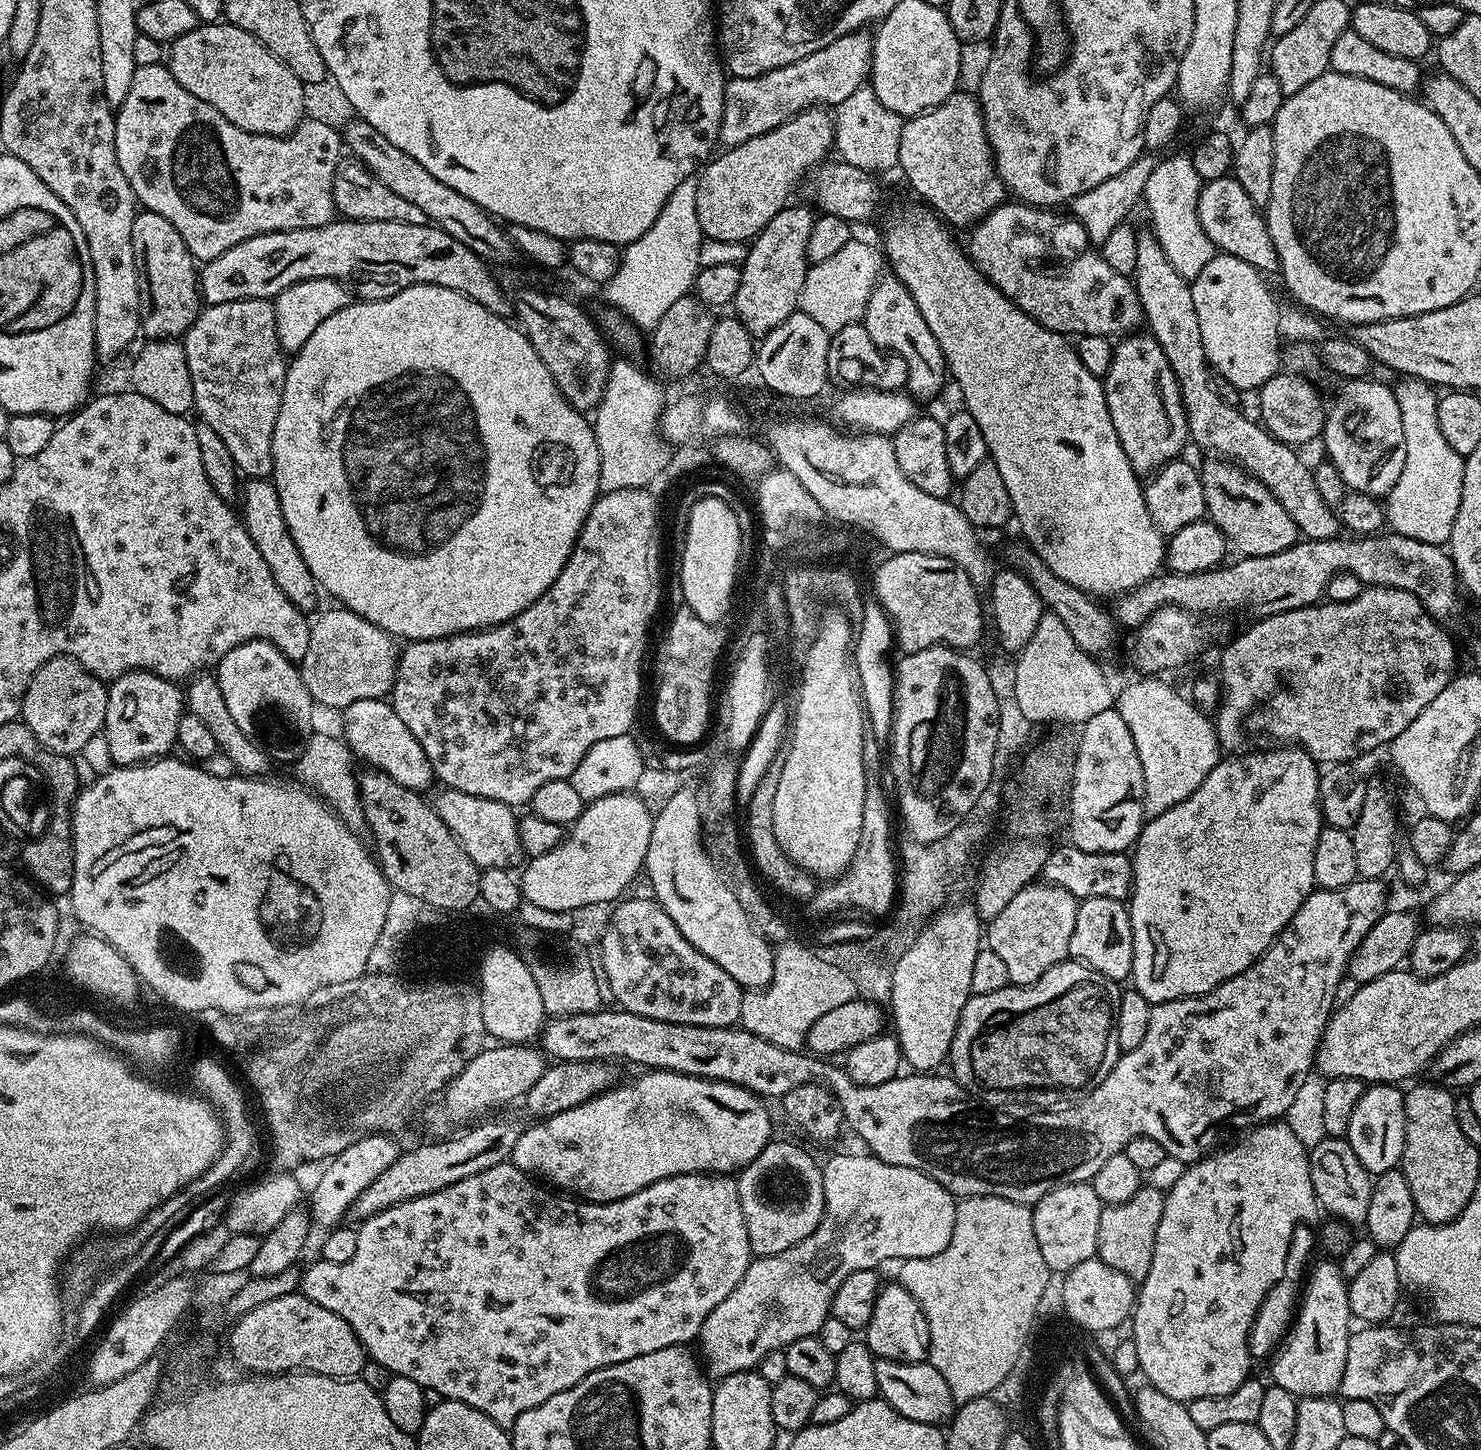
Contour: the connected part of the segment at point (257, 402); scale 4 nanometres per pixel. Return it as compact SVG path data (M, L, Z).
M239 300L238 302L222 302L201 307L198 318L190 326L190 330L182 337L186 366L190 366L190 382L194 386L194 412L206 426L210 426L222 438L226 450L230 450L230 458L234 458L237 468L248 478L268 478L272 474L272 439L274 438L274 422L278 418L278 406L282 402L282 386L288 373L289 361L286 353L280 348L276 315L272 309L272 300Z

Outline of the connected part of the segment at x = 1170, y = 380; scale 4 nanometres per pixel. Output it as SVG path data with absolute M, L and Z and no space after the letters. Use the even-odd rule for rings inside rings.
M1128 334L1113 347L1110 370L1102 378L1106 406L1110 410L1110 422L1114 422L1114 431L1118 433L1118 442L1122 442L1122 450L1126 450L1126 458L1137 476L1147 478L1157 472L1163 464L1177 459L1189 443L1188 419L1182 406L1182 398L1178 390L1178 382L1174 378L1174 370L1170 370L1170 362L1162 350L1162 346L1151 334Z

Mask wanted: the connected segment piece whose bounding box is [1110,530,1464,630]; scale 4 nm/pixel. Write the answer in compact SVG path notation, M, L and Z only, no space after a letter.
M1391 530L1363 538L1344 539L1304 538L1278 554L1246 556L1237 559L1237 564L1225 563L1206 572L1161 574L1115 597L1110 611L1117 625L1124 627L1125 624L1129 630L1139 628L1154 614L1154 610L1168 604L1205 617L1228 616L1231 612L1244 612L1247 608L1260 612L1256 614L1285 612L1317 603L1327 593L1330 578L1340 572L1349 572L1366 586L1409 592L1441 626L1459 622L1464 612L1464 604L1460 601L1462 589L1452 557L1441 545L1418 542L1418 538L1406 538Z

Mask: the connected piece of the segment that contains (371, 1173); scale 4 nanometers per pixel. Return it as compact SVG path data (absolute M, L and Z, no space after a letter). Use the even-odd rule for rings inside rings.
M381 1134L379 1136L367 1136L348 1146L342 1154L333 1157L328 1162L326 1171L321 1177L316 1190L311 1192L310 1200L311 1219L322 1228L335 1227L349 1213L351 1203L353 1203L388 1166L392 1165L400 1155L400 1147L391 1141L392 1138Z

